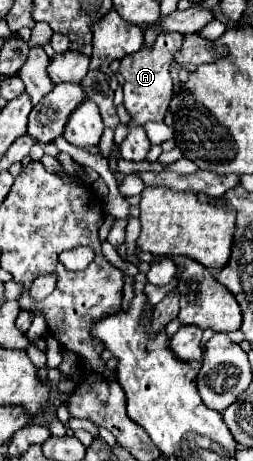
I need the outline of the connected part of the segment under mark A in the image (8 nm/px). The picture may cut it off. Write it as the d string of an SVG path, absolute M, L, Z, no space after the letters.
M162 32L156 38L154 48L142 48L142 52L136 52L134 56L124 56L120 60L120 74L124 78L124 106L132 116L130 134L128 138L120 144L122 158L132 160L132 162L142 162L146 160L146 154L150 150L150 140L146 136L144 124L150 120L162 120L170 98L172 98L172 76L170 76L170 56L178 50L178 44L182 44L182 34L178 32Z

